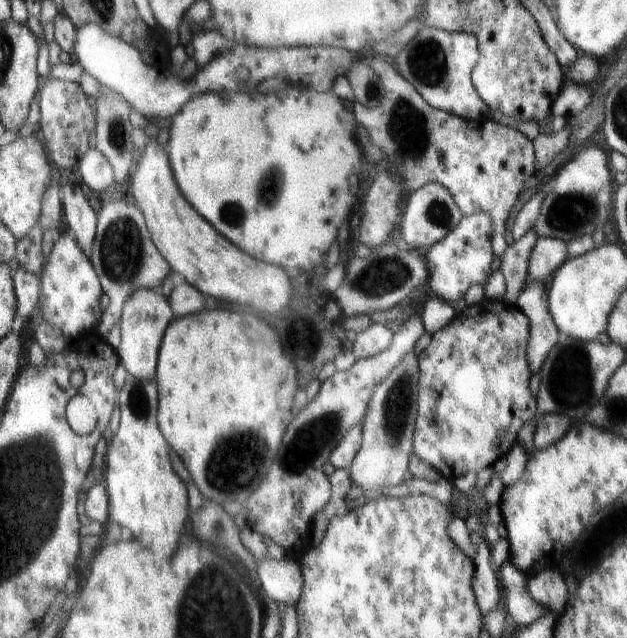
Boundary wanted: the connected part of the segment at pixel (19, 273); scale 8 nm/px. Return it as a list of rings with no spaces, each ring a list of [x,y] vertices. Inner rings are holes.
[[[20,264],[12,278],[17,298],[16,312],[18,316],[29,317],[38,308],[38,304],[41,304],[39,278],[24,270]]]

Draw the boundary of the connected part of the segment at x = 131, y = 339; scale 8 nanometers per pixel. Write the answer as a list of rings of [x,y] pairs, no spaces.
[[[138,289],[128,295],[120,318],[121,340],[116,348],[120,364],[124,364],[128,375],[140,380],[155,378],[160,345],[170,321],[175,318],[169,300],[160,290]]]

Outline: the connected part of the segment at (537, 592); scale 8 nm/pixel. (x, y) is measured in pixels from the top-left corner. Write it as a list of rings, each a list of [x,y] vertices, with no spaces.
[[[558,568],[542,569],[528,575],[528,592],[541,606],[560,614],[567,600],[567,586]]]

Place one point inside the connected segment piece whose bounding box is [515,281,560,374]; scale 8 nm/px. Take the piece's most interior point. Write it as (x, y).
(532, 301)

